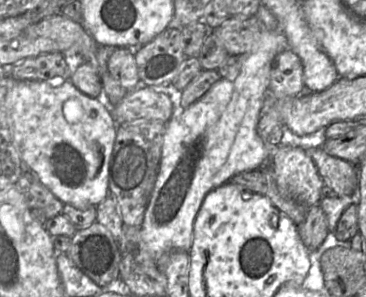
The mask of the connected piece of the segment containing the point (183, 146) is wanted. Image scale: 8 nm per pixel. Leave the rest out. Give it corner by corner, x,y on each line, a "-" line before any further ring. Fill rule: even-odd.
261,24
261,31
251,49
239,56
240,71
237,77
232,81
220,78
200,99
184,109
179,117
171,118
166,124
157,177
139,227
142,240
155,259
171,251
189,251
195,218
211,190
227,183
239,173
260,169
269,162
268,142
264,142
258,135
257,124
269,93
273,60
287,49
287,38
281,30
268,31

